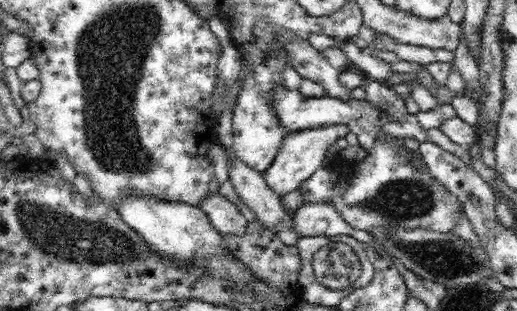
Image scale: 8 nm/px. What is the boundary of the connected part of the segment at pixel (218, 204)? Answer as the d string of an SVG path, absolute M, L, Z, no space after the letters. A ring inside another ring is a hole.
M206 191L206 195L200 199L198 205L206 212L210 223L221 234L244 234L244 229L248 227L248 220L240 214L236 205L226 199L219 191L212 197Z

